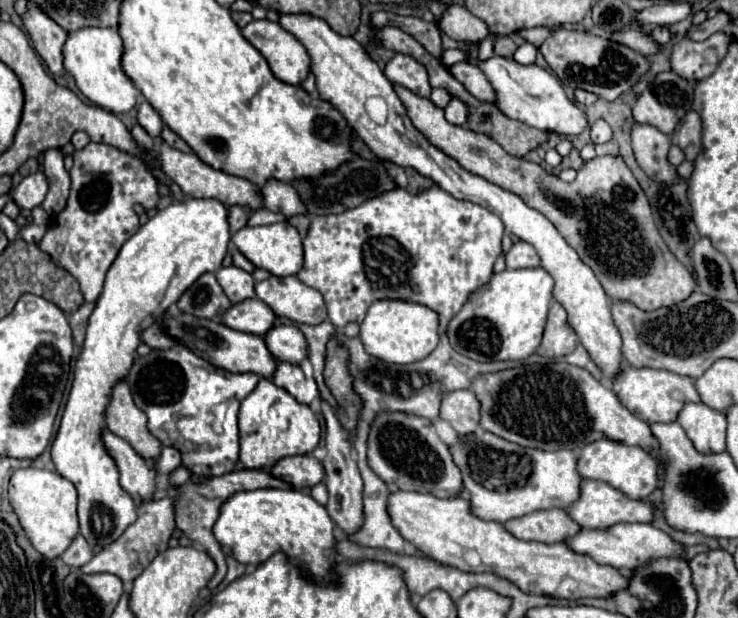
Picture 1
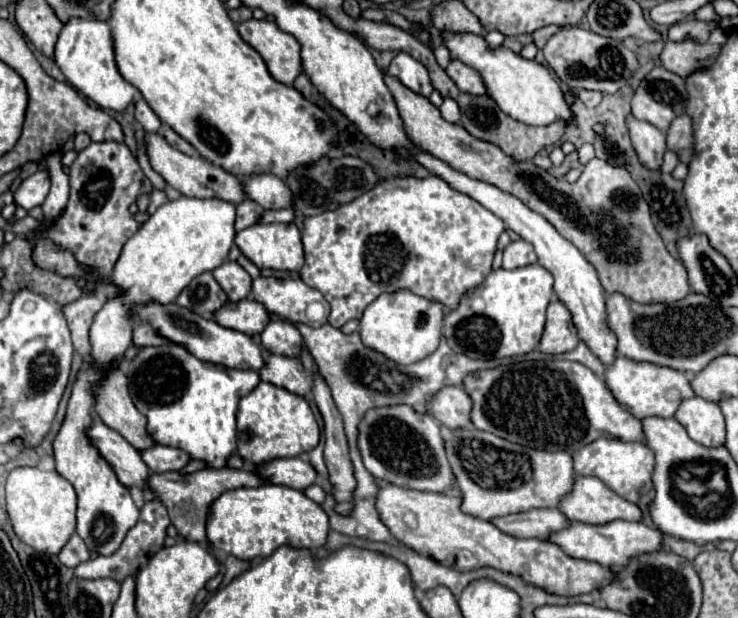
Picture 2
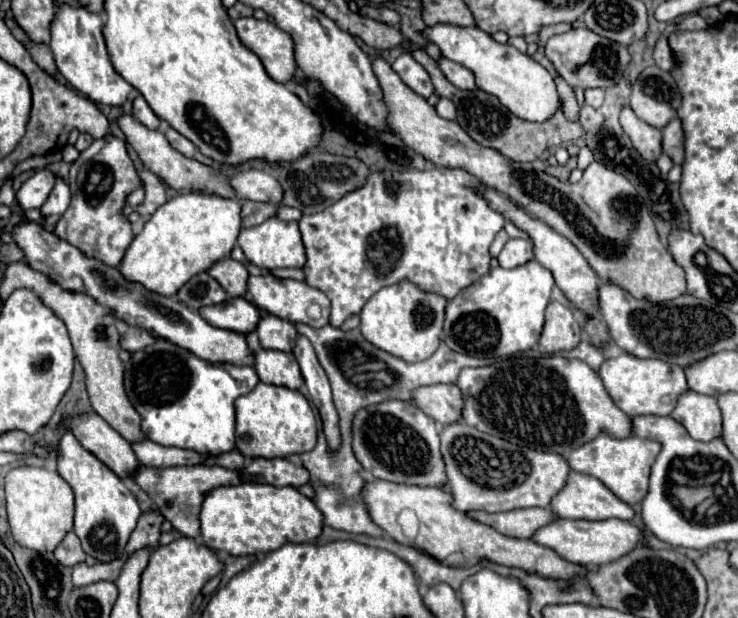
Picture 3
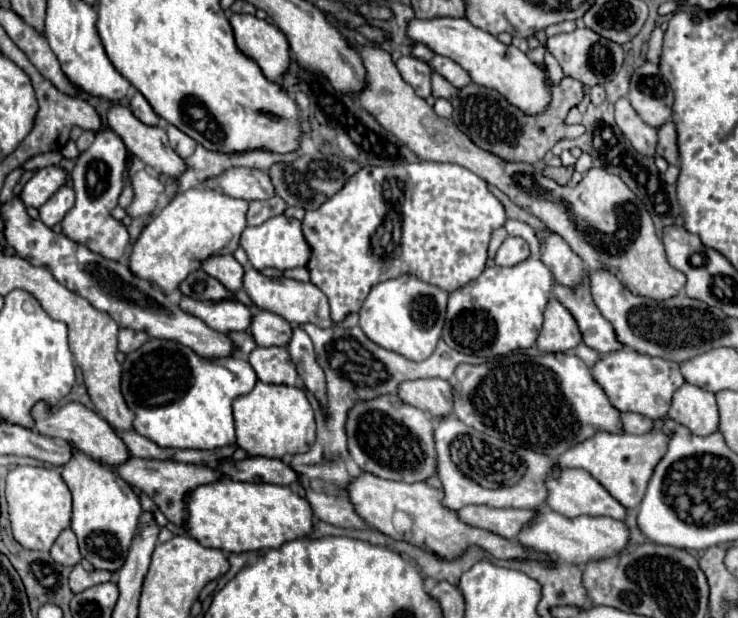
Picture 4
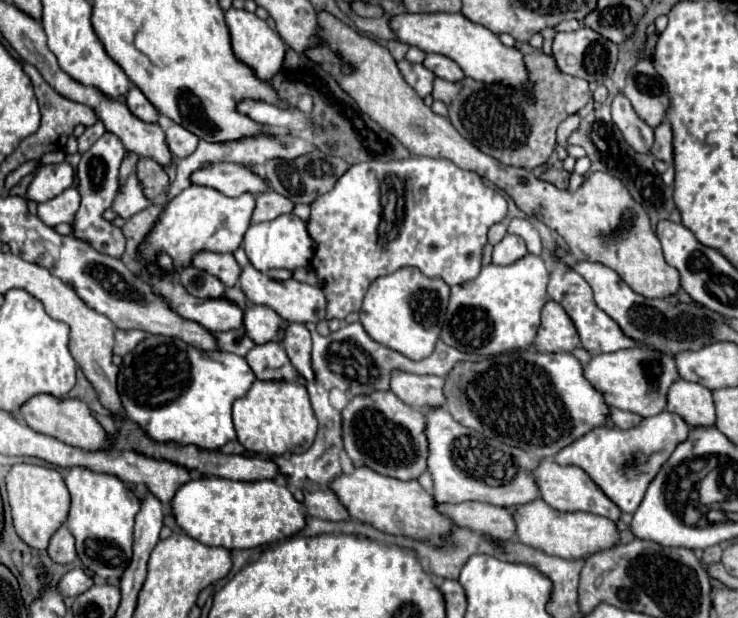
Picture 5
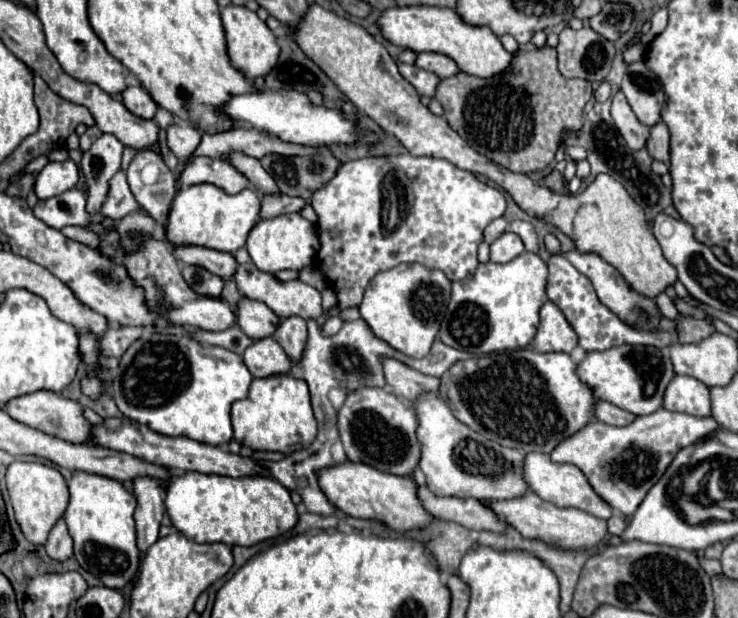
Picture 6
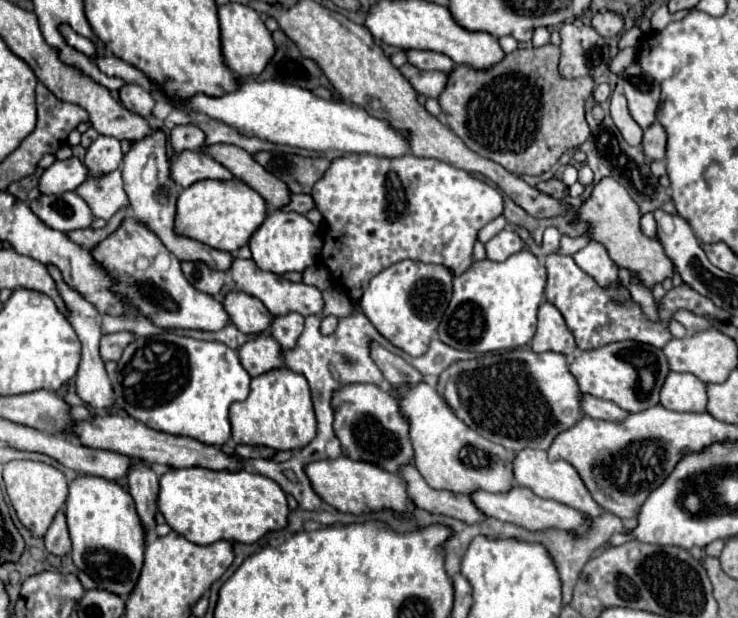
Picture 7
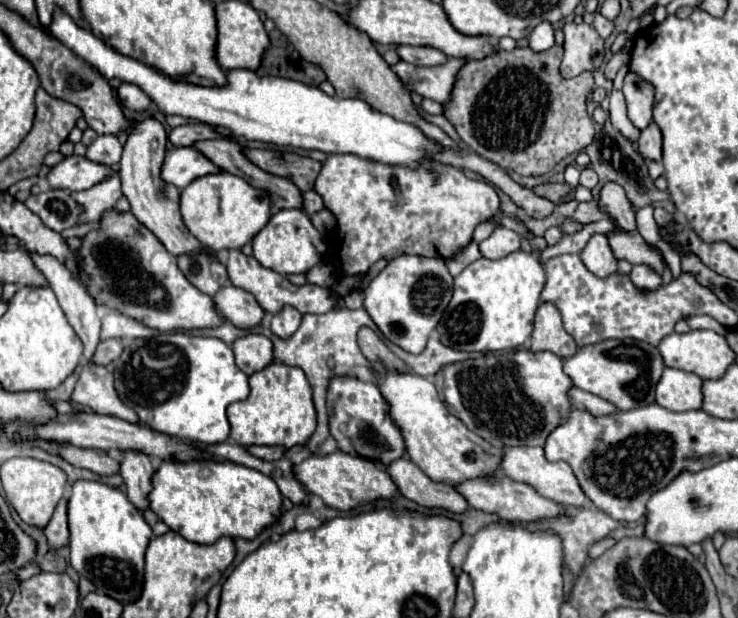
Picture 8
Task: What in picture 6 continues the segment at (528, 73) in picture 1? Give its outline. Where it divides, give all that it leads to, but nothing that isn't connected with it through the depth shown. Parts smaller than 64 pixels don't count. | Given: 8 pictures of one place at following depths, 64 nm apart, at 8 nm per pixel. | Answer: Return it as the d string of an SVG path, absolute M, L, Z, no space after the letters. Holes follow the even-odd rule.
M394 6L380 12L376 24L380 34L390 44L410 48L414 52L446 54L458 64L460 70L468 70L468 74L480 74L480 78L488 78L488 74L500 74L500 70L508 70L508 58L512 58L512 54L504 50L492 30L466 24L452 8Z

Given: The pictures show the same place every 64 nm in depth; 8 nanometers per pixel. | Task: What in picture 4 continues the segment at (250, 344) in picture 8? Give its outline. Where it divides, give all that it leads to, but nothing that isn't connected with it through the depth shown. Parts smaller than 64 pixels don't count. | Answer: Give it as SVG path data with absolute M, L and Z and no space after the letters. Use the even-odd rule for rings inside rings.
M256 346L250 352L248 362L254 368L258 380L262 380L262 382L294 386L298 380L296 368L292 366L290 354L284 346L270 346L270 348Z

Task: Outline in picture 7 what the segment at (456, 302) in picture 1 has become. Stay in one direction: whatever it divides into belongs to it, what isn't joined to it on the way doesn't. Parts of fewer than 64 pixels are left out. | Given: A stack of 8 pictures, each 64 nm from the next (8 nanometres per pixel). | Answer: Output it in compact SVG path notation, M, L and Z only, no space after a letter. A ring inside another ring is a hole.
M348 154L338 156L330 162L330 168L316 182L312 196L316 198L316 208L324 214L328 232L324 238L322 262L332 272L334 280L344 280L344 276L358 276L358 284L346 284L348 296L358 300L372 276L384 268L400 262L404 258L442 264L456 274L468 270L472 260L472 248L476 234L482 226L502 214L502 196L490 184L470 176L468 172L454 168L446 162L432 158L418 158L406 154L404 158L372 158L368 154Z

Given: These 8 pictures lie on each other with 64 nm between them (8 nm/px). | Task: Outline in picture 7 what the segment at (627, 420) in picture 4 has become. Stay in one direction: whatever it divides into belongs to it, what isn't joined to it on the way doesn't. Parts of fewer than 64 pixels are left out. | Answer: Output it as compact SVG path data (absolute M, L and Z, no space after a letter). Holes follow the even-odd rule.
M582 394L580 410L584 414L590 414L592 418L608 418L608 420L614 420L614 422L616 422L616 418L624 418L624 414L626 414L614 402L608 402L608 400L590 396L590 394Z

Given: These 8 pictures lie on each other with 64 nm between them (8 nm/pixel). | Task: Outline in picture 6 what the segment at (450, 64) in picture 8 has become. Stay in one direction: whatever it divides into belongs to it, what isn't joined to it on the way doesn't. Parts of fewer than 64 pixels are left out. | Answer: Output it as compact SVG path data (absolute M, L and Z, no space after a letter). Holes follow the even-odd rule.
M398 64L398 68L400 68L400 74L418 90L420 96L428 96L428 98L434 96L436 86L440 84L440 78L436 74L420 70L418 66L412 66L412 64Z

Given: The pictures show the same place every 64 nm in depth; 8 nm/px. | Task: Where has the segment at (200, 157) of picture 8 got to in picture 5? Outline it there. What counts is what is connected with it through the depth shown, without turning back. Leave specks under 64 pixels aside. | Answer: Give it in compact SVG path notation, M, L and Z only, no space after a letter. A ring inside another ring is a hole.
M228 162L204 164L202 168L190 174L190 182L216 188L226 196L240 196L244 192L260 194L266 190L266 182L258 174L240 164Z

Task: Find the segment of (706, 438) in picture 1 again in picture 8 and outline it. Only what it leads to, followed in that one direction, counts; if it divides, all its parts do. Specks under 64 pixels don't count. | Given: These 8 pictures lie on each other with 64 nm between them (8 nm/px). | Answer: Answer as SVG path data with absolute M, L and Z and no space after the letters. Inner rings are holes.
M664 368L656 384L656 404L672 412L698 410L702 406L702 378L678 368Z

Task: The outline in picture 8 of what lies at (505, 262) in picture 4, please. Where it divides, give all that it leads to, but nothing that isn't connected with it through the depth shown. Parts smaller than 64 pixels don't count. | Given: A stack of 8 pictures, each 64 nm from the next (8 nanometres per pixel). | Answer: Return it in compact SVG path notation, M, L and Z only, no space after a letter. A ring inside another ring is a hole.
M498 226L486 240L482 240L480 244L480 254L484 258L496 260L496 258L504 258L516 250L520 250L520 236L514 230L508 230L504 226Z

